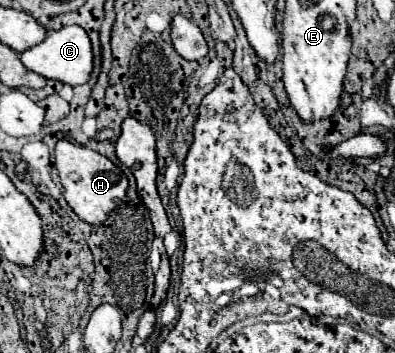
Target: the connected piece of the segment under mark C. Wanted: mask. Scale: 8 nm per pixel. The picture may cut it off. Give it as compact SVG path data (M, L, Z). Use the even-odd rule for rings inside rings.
M64 26L60 30L48 30L46 40L28 48L26 52L22 52L20 60L28 70L32 70L48 80L58 80L62 84L80 86L80 84L88 82L90 72L92 72L92 44L90 44L90 38L84 28Z

